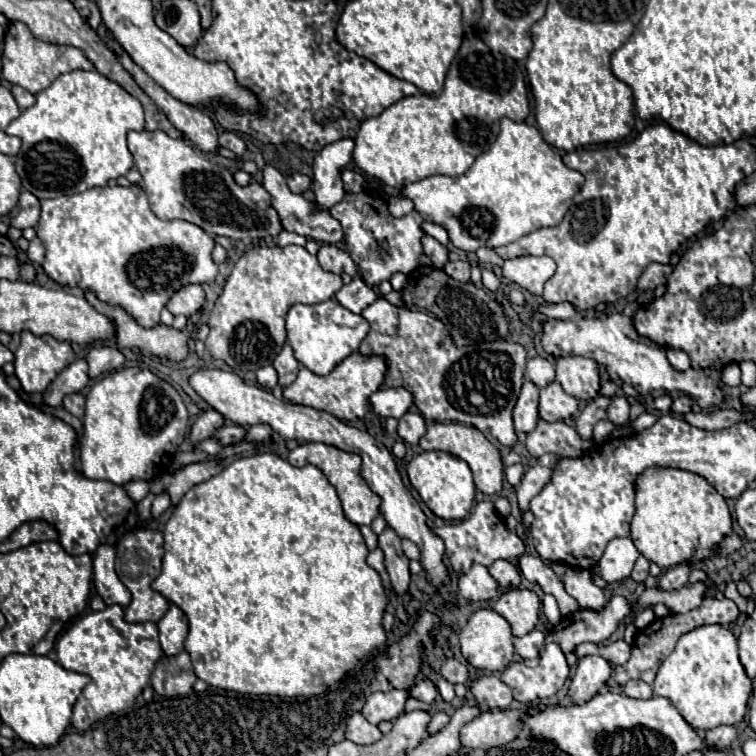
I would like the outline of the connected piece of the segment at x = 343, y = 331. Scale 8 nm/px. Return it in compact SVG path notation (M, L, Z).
M328 299L316 305L294 305L286 315L288 341L294 349L294 357L316 375L328 375L350 353L358 351L362 339L368 335L368 321L342 307L336 299Z

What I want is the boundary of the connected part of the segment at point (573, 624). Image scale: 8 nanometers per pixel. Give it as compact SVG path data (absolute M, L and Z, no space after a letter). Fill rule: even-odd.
M614 595L602 611L578 609L576 615L564 617L564 621L550 629L546 641L558 643L564 653L576 649L578 643L602 643L606 641L616 625L630 613L630 603L622 595Z

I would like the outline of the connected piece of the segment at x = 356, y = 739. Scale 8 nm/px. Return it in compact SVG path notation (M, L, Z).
M356 713L356 715L352 715L352 719L348 719L344 737L356 745L370 745L370 743L376 743L382 737L382 733L376 725L368 723L362 717L362 713Z

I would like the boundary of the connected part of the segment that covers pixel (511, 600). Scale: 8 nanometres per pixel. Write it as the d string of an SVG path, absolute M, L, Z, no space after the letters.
M512 589L504 593L492 607L496 613L500 613L512 627L512 633L516 637L526 635L532 631L538 623L540 615L540 599L530 589Z

